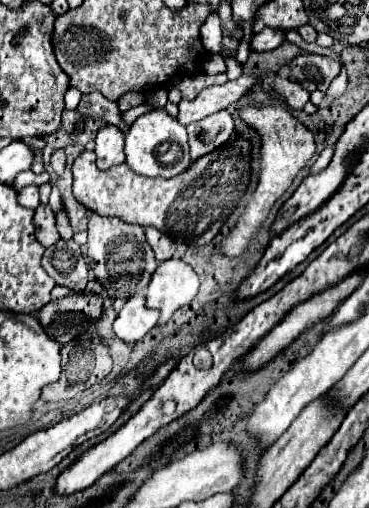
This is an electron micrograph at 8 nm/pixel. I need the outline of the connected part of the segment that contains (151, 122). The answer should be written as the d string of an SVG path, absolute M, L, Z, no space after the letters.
M155 109L151 113L141 115L125 135L125 155L127 165L135 169L139 175L145 177L163 177L171 179L175 175L181 175L189 169L191 157L189 157L189 143L187 143L187 131L175 117L165 113L165 109Z

